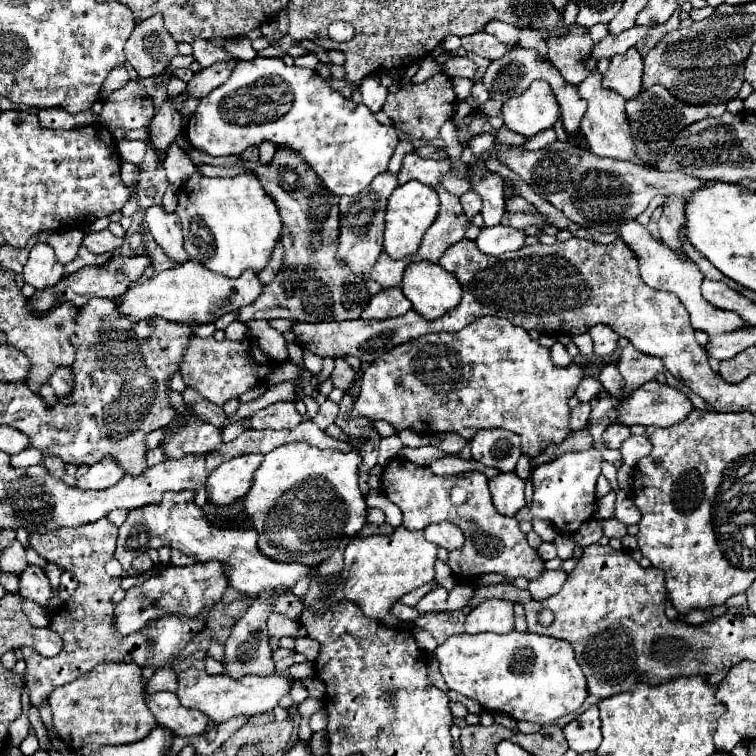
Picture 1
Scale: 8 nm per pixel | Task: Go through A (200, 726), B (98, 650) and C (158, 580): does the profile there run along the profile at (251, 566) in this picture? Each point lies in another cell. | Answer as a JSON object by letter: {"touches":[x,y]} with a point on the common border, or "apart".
{"A":"apart","B":{"touches":[116,542]},"C":{"touches":[221,564]}}

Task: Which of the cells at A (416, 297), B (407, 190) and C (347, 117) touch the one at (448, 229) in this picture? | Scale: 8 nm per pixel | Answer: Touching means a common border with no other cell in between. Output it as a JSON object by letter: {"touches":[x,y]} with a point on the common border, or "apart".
{"A":{"touches":[424,260]},"B":{"touches":[431,225]},"C":"apart"}

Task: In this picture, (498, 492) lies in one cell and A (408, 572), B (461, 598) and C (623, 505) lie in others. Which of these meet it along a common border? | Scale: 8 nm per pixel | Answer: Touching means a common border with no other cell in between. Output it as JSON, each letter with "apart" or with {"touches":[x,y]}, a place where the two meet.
{"A":"apart","B":"apart","C":"apart"}

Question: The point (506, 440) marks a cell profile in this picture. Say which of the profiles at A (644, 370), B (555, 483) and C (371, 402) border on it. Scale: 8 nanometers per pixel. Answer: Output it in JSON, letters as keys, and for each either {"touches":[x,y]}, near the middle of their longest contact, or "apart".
{"A":"apart","B":"apart","C":{"touches":[502,428]}}

